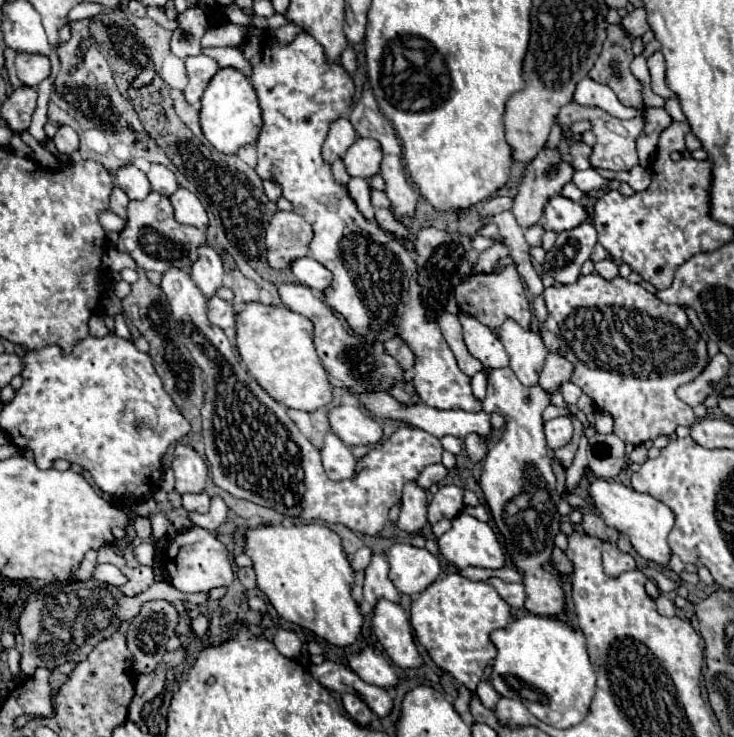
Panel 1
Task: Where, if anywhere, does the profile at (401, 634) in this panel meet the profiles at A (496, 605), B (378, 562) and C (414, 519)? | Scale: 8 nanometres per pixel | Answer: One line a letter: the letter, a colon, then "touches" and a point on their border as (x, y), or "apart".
A: touches (412, 629)
B: touches (385, 598)
C: apart

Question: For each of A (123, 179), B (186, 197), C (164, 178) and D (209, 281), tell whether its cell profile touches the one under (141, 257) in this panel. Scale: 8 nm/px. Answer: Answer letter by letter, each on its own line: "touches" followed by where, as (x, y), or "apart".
A: touches (142, 198)
B: touches (182, 222)
C: touches (160, 193)
D: touches (196, 254)

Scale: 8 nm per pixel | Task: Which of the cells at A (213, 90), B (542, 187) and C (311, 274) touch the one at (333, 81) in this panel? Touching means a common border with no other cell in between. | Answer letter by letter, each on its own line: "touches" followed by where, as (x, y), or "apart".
A: touches (259, 108)
B: apart
C: touches (325, 268)

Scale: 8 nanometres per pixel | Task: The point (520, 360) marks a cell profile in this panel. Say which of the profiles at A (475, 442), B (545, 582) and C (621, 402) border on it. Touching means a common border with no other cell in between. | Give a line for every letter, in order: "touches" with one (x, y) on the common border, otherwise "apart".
A: apart
B: touches (519, 379)
C: touches (542, 340)

